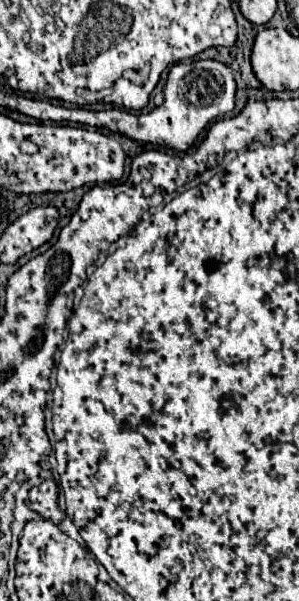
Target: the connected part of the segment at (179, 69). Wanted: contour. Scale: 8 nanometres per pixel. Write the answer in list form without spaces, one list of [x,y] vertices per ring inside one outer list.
[[[210,59],[192,61],[190,65],[176,63],[168,75],[172,77],[166,79],[168,85],[164,87],[164,103],[148,113],[130,113],[130,111],[120,111],[116,107],[89,111],[85,107],[64,107],[64,105],[54,105],[48,101],[38,101],[38,99],[22,96],[17,111],[28,117],[34,117],[38,121],[68,121],[68,123],[80,123],[80,125],[92,125],[92,127],[106,127],[114,133],[128,135],[134,141],[156,143],[176,151],[186,151],[196,141],[198,133],[216,115],[224,115],[234,109],[236,83],[234,83],[232,71],[226,65]]]

